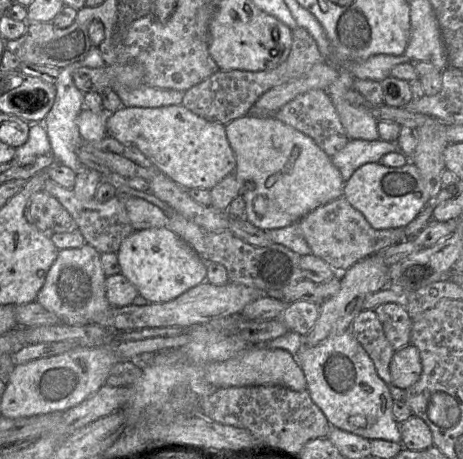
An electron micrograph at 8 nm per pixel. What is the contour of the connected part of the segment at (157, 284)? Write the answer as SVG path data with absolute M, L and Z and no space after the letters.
M166 227L134 231L117 251L123 274L149 303L171 301L206 279L206 261L178 235Z

